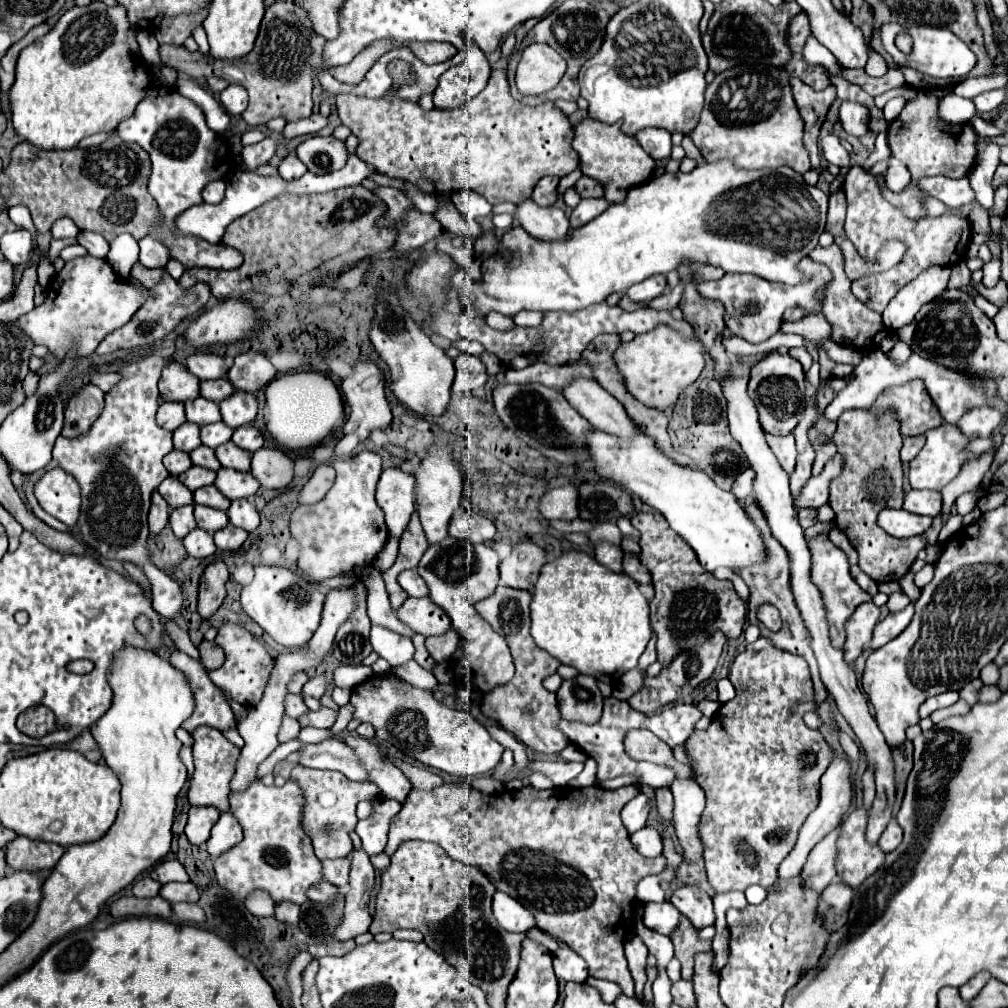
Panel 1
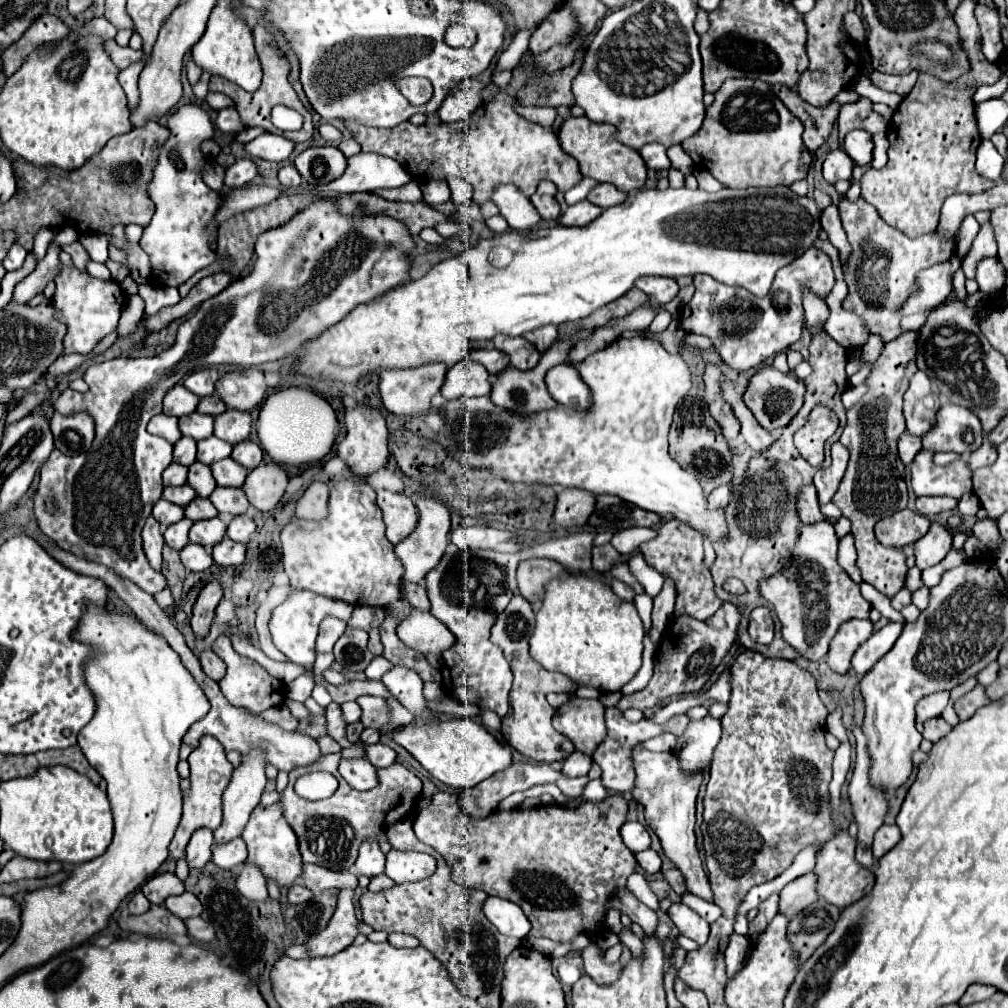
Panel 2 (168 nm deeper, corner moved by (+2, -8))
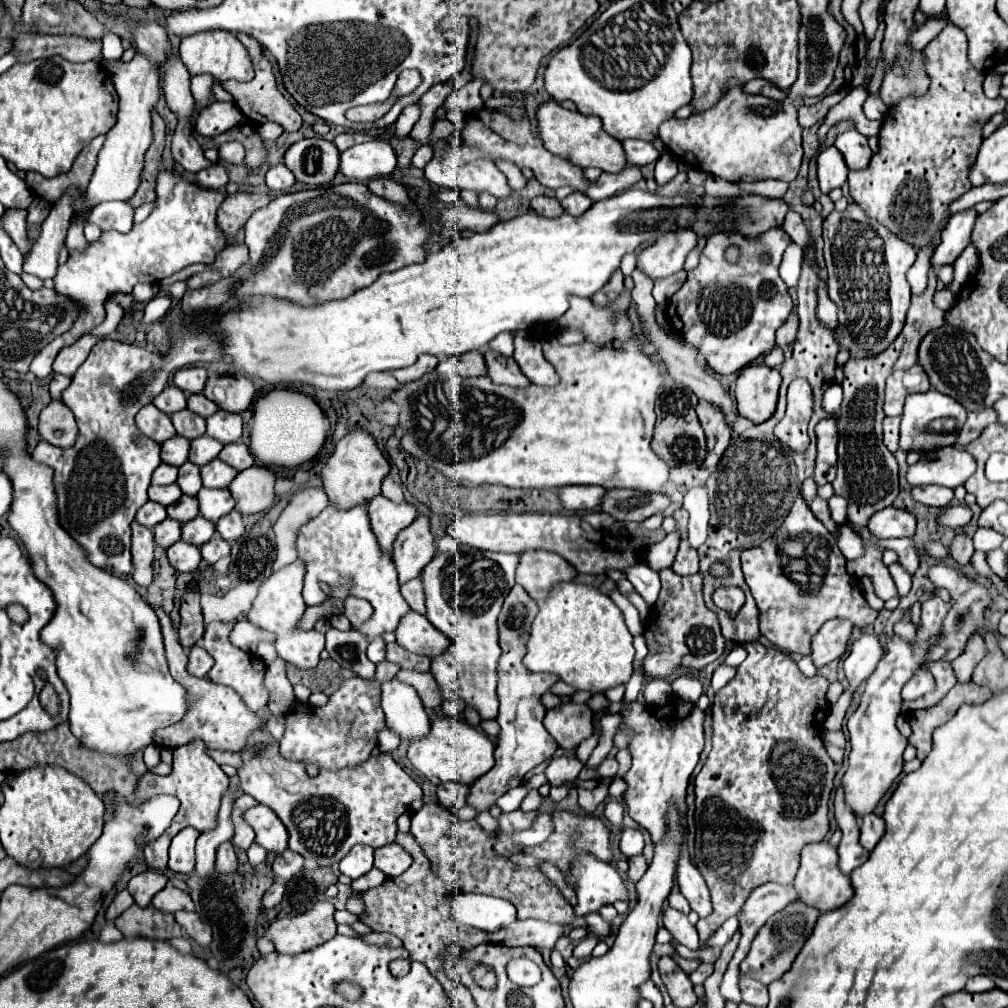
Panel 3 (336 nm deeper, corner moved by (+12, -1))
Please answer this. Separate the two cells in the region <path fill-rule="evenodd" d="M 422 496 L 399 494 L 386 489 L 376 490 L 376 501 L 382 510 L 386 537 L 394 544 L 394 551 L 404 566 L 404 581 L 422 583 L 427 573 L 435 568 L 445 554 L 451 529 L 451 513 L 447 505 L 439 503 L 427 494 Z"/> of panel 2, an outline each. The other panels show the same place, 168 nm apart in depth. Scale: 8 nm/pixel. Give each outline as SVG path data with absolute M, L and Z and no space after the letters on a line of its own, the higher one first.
M382 489L376 490L376 501L382 510L387 540L394 545L401 543L418 524L418 511L413 497Z
M413 494L414 503L418 511L418 524L409 537L394 545L395 554L404 566L404 581L422 583L427 573L435 568L445 554L449 542L448 536L451 529L451 513L447 505L439 503L427 494L422 496Z

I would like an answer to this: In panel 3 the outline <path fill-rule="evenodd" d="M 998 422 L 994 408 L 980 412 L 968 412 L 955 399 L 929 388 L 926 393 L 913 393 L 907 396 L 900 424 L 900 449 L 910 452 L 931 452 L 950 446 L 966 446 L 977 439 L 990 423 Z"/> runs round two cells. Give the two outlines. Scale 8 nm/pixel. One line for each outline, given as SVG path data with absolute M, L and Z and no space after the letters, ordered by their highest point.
M929 388L926 393L913 393L907 396L900 424L900 449L910 452L931 452L956 444L956 438L963 429L968 411L955 399Z
M987 408L980 412L968 412L963 429L956 438L956 446L966 446L977 439L990 423L998 422L998 414L994 408Z

